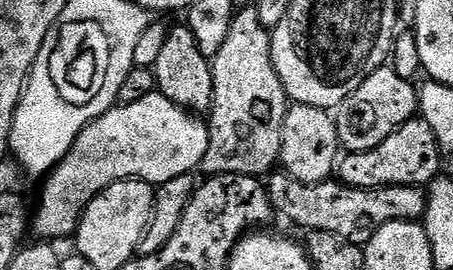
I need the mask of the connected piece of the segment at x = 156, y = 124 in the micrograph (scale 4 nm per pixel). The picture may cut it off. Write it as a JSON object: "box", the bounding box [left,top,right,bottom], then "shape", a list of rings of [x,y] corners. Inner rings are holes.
{"box":[33,91,211,242],"shape":[[[159,91],[148,94],[137,102],[128,104],[116,103],[101,118],[97,118],[92,124],[87,124],[85,130],[77,138],[77,142],[71,147],[71,152],[56,168],[47,173],[42,181],[43,193],[39,196],[39,209],[33,212],[33,232],[40,241],[56,242],[74,237],[75,230],[79,226],[79,220],[83,217],[83,209],[98,192],[105,191],[111,184],[118,180],[142,178],[152,186],[158,186],[169,182],[169,178],[181,178],[190,176],[200,167],[205,158],[205,150],[209,150],[209,138],[211,130],[208,121],[202,115],[192,114],[186,108],[169,102]]]}

